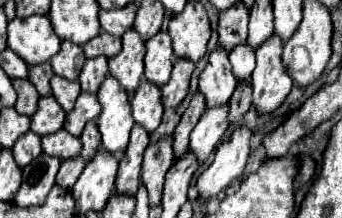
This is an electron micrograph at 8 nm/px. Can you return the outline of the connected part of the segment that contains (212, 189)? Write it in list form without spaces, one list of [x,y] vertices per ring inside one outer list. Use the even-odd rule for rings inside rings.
[[[235,128],[231,138],[219,144],[213,164],[197,178],[199,200],[209,200],[225,192],[235,180],[241,178],[249,158],[249,128]]]

